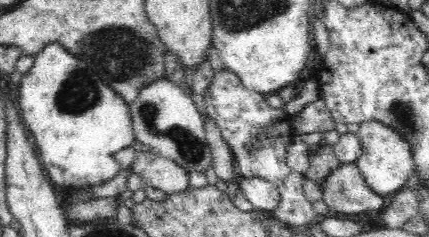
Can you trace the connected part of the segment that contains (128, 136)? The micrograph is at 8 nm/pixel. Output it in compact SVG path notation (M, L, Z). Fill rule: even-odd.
M48 44L34 56L31 71L23 75L16 88L20 118L27 131L35 138L38 156L41 156L44 171L53 185L63 186L67 190L81 190L105 184L117 176L121 166L117 164L115 154L137 142L132 132L130 106L107 83L103 84L99 76L91 74L91 68L83 59L67 52L62 44Z

